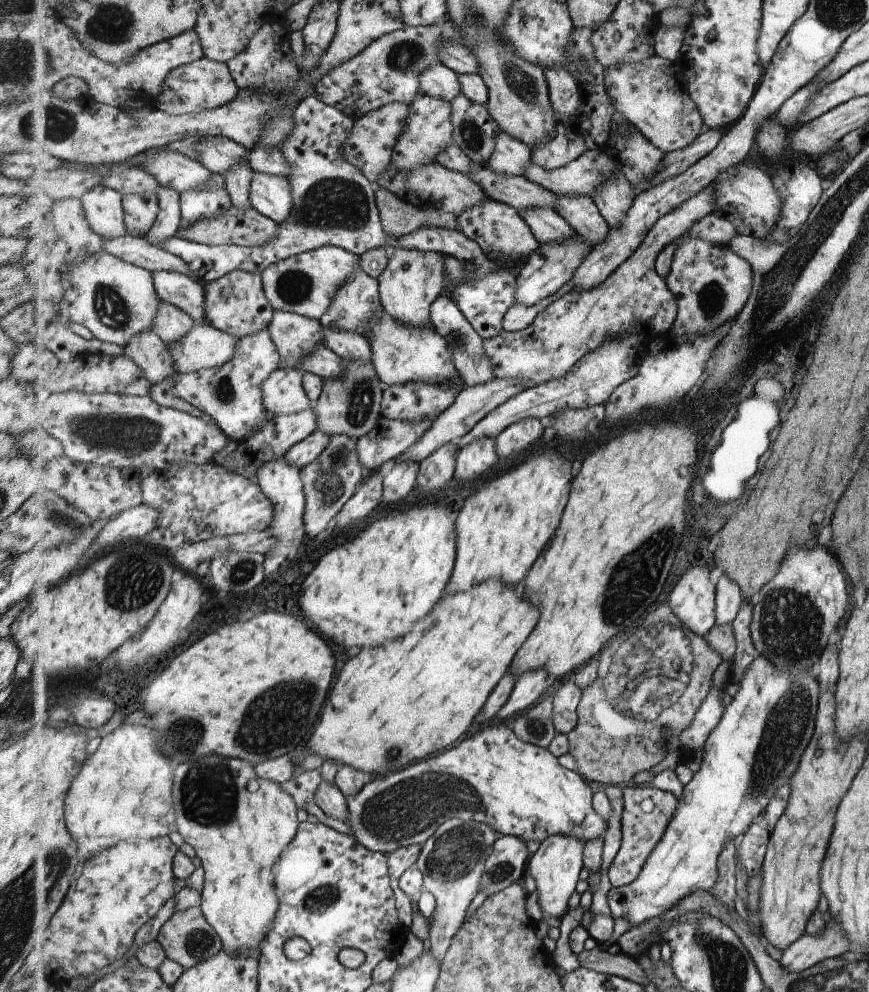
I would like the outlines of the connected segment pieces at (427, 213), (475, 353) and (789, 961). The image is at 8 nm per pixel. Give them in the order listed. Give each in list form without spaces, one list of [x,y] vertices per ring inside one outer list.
[[[377,186],[376,196],[385,232],[399,239],[410,235],[422,226],[442,227],[458,230],[458,216],[444,213],[440,209],[427,208],[404,201],[390,190]]]
[[[446,291],[432,304],[431,320],[435,329],[443,335],[454,352],[454,361],[463,382],[469,387],[489,382],[494,379],[490,359],[485,352],[484,338],[474,329],[469,319],[461,312],[453,295]]]
[[[829,910],[825,913],[825,917],[827,928],[821,936],[806,933],[784,951],[779,961],[783,970],[801,973],[827,958],[836,958],[852,950],[843,926],[831,916]]]

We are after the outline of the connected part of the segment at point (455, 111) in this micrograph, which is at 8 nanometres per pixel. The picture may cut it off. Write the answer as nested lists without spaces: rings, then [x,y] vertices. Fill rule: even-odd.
[[[463,93],[450,103],[454,142],[472,162],[489,162],[496,147],[497,124],[488,107],[469,100]]]

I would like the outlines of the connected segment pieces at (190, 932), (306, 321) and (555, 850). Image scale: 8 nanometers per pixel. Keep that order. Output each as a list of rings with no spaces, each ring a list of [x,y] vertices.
[[[201,906],[188,907],[174,913],[160,929],[157,940],[163,945],[168,958],[182,964],[185,970],[204,963],[223,949],[222,938],[209,924]]]
[[[274,311],[274,319],[271,321],[269,329],[282,358],[281,367],[300,368],[300,360],[304,356],[310,355],[319,345],[325,345],[322,328],[320,319],[312,319],[291,311]]]
[[[549,836],[541,842],[538,850],[529,858],[527,873],[530,873],[537,884],[539,905],[541,910],[548,913],[548,917],[561,919],[569,912],[569,898],[577,888],[577,882],[581,881],[583,872],[585,842],[573,836]]]

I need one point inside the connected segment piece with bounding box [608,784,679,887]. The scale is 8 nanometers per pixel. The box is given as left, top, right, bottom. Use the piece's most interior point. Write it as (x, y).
(647, 812)

